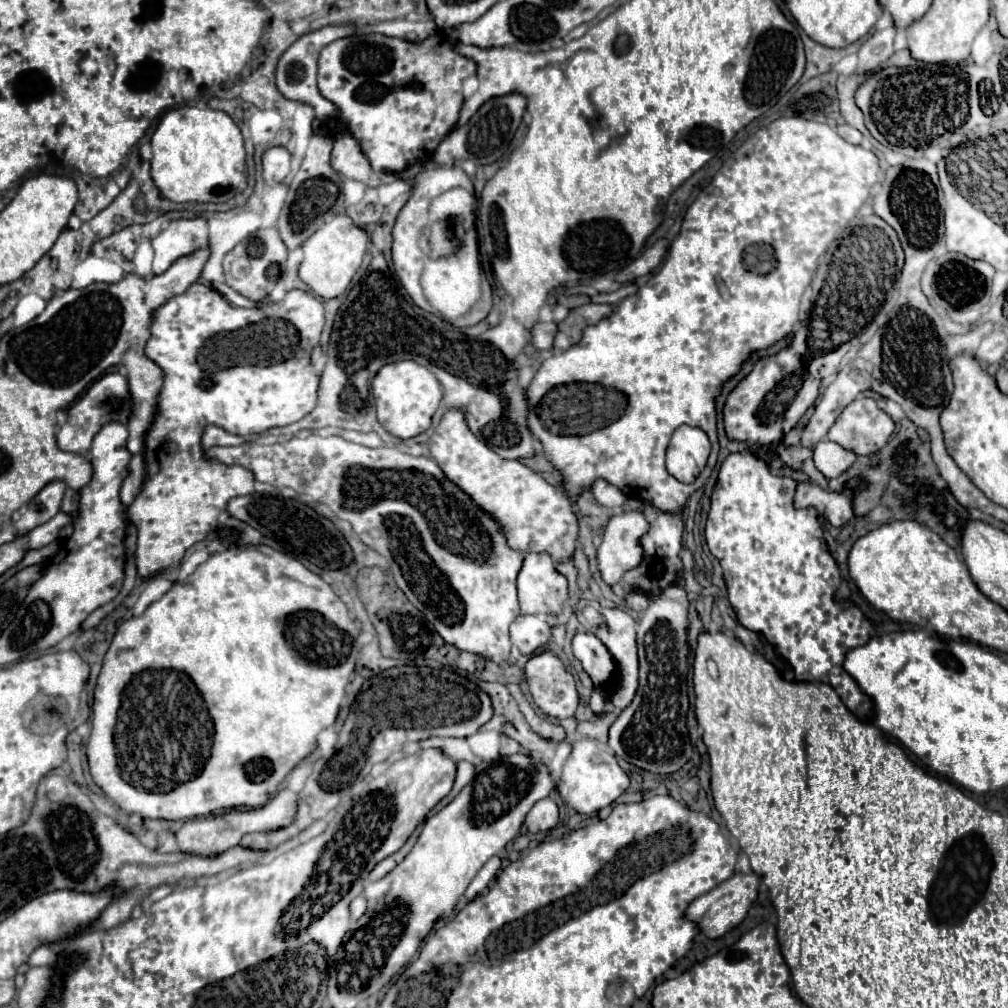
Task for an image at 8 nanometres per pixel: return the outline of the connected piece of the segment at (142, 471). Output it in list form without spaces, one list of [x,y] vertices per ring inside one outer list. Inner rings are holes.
[[[134,455],[130,465],[128,465],[130,473],[128,477],[124,479],[124,485],[122,485],[122,491],[120,491],[120,499],[122,503],[128,507],[136,495],[142,491],[142,485],[146,481],[146,463],[144,463],[144,457],[142,455]]]

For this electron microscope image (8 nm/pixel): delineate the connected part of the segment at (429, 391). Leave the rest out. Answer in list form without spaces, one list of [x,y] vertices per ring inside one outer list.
[[[402,359],[384,365],[376,373],[372,381],[372,395],[374,395],[380,425],[394,437],[412,439],[424,433],[428,425],[432,425],[432,415],[436,413],[442,401],[442,385],[436,379],[436,375],[424,365],[412,359]]]

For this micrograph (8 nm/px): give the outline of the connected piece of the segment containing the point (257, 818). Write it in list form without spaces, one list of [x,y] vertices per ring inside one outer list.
[[[282,789],[266,805],[256,807],[256,809],[244,809],[244,811],[232,809],[232,811],[222,813],[222,815],[190,819],[176,833],[180,851],[200,853],[200,855],[216,855],[216,853],[222,853],[222,851],[230,849],[230,847],[238,845],[240,839],[246,833],[252,833],[252,831],[272,831],[272,829],[280,829],[284,825],[290,825],[292,823],[292,815],[296,815],[296,801],[298,801],[296,793],[292,793],[288,789]]]

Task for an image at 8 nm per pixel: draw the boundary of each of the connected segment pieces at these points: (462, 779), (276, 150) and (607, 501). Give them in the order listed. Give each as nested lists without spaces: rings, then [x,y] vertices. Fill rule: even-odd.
[[[458,761],[456,763],[456,781],[454,781],[454,787],[452,787],[452,791],[448,795],[456,797],[460,793],[460,789],[464,785],[468,785],[472,779],[474,779],[474,765],[468,763],[468,761]]]
[[[272,147],[262,157],[264,165],[264,181],[270,187],[286,185],[290,175],[290,153],[284,147]]]
[[[598,479],[598,481],[594,481],[592,487],[590,487],[590,491],[592,491],[592,495],[596,497],[596,501],[600,501],[600,503],[606,505],[606,507],[624,505],[624,497],[622,497],[620,489],[614,487],[614,485],[610,485],[606,479]],[[620,497],[622,497],[622,501],[620,501]]]

